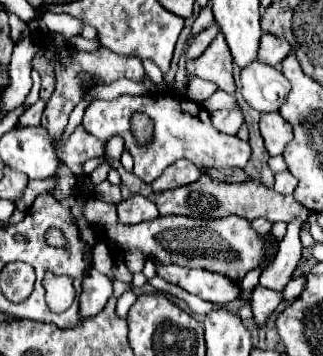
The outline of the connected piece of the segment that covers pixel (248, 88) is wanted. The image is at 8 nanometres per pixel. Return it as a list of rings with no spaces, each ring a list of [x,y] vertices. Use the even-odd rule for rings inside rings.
[[[253,60],[241,70],[241,86],[243,98],[257,112],[279,110],[291,88],[279,68],[261,64],[259,60]]]

